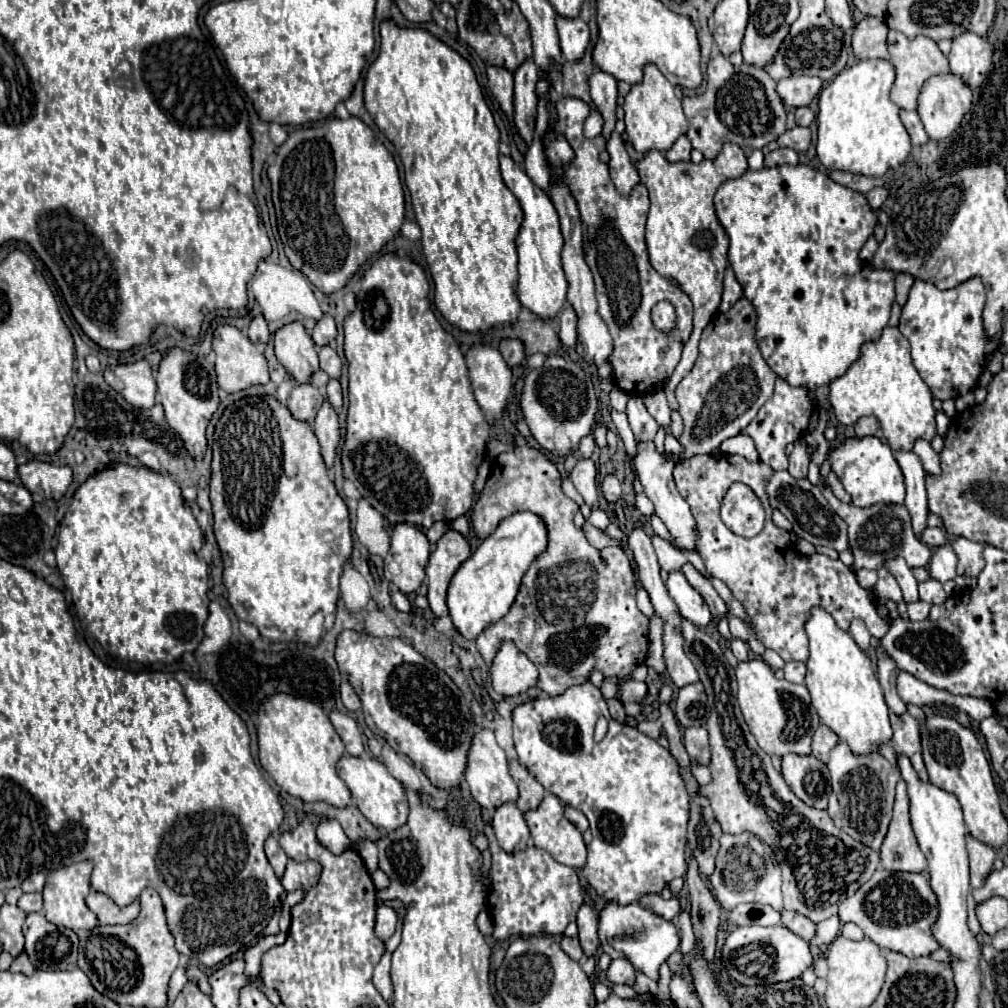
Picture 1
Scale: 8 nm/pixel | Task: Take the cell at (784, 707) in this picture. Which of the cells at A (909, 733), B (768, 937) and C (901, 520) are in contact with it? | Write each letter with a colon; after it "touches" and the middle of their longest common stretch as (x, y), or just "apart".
A: apart
B: apart
C: apart

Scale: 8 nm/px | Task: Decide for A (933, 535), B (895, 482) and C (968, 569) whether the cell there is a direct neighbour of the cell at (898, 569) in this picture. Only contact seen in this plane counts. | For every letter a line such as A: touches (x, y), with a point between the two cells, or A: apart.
A: apart
B: apart
C: apart

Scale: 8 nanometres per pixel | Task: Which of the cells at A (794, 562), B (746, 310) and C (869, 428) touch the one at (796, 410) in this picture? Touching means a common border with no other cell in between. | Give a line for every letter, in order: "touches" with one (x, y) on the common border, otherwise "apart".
A: touches (766, 463)
B: touches (761, 405)
C: apart

